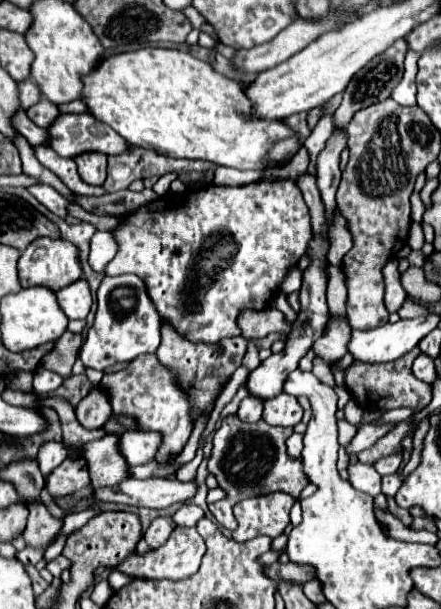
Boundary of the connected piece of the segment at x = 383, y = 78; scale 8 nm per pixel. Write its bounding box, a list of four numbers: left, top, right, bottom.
[335,40,407,128]

